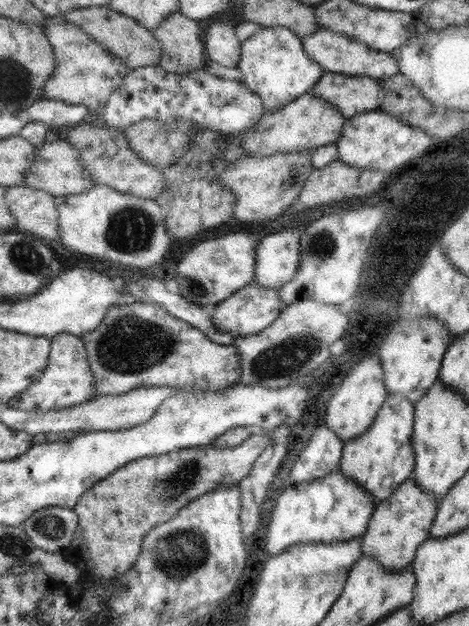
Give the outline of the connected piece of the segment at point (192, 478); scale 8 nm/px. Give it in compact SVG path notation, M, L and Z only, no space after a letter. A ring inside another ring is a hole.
M251 435L240 445L217 450L211 446L196 446L174 450L167 454L143 457L124 464L108 477L102 478L91 488L86 489L82 497L72 508L78 516L78 525L70 545L67 547L67 559L79 571L93 578L115 578L132 568L141 552L145 535L155 526L167 522L178 515L189 501L200 497L217 487L230 487L240 484L248 476L252 464L261 456L272 440L268 436Z

